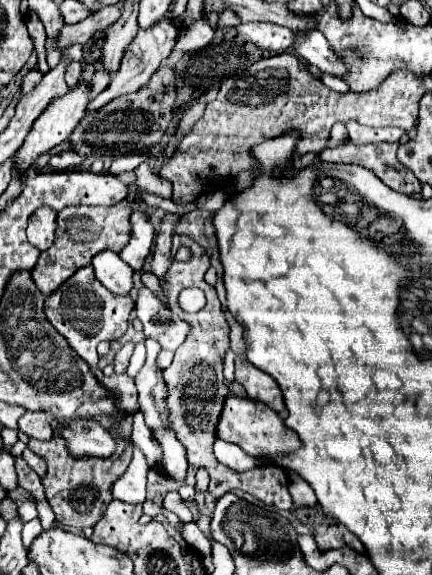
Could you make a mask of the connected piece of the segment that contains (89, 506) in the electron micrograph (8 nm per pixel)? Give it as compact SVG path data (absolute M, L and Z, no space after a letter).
M53 434L53 438L47 442L39 442L39 440L31 438L27 446L39 458L43 458L47 464L47 474L41 480L41 484L45 488L45 498L55 512L55 520L65 528L77 528L77 530L81 530L85 526L95 526L95 522L103 516L103 510L113 500L111 486L113 486L115 478L119 478L131 462L129 456L121 456L117 460L75 458L67 450L67 444L63 442L61 434Z

